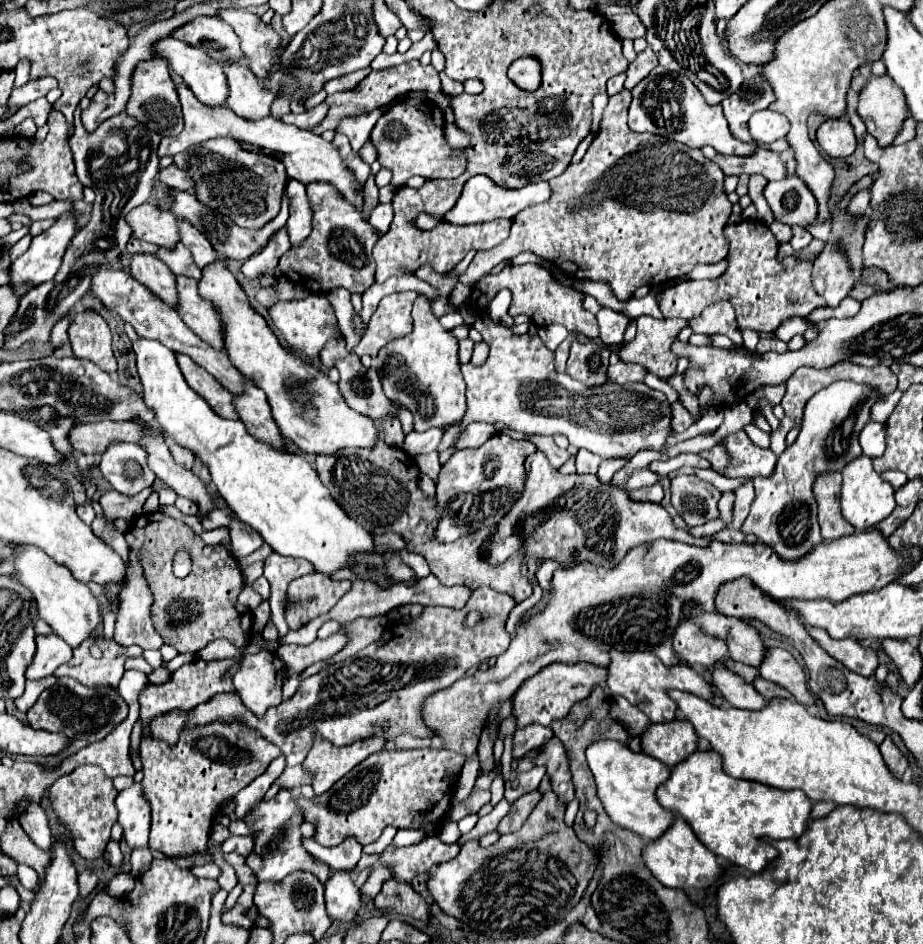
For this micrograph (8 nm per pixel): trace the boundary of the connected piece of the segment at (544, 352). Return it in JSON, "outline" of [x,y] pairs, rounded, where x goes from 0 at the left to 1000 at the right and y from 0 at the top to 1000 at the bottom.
{"outline":[[[518,337],[514,347],[531,367],[531,375],[522,388],[501,386],[501,398],[507,409],[507,434],[498,449],[481,458],[475,479],[488,475],[511,447],[544,447],[566,460],[611,460],[620,472],[635,475],[654,487],[683,487],[693,477],[717,479],[724,475],[724,462],[730,458],[726,453],[728,436],[724,424],[715,422],[713,413],[702,411],[698,405],[674,409],[659,405],[650,411],[637,411],[602,394],[600,375],[583,356],[557,354],[553,345],[531,337]]]}

